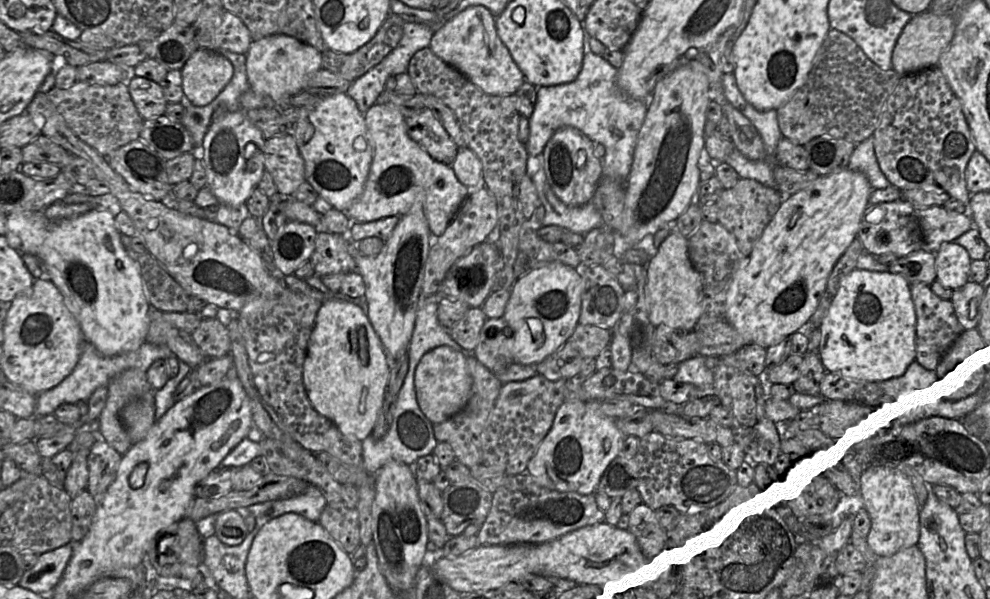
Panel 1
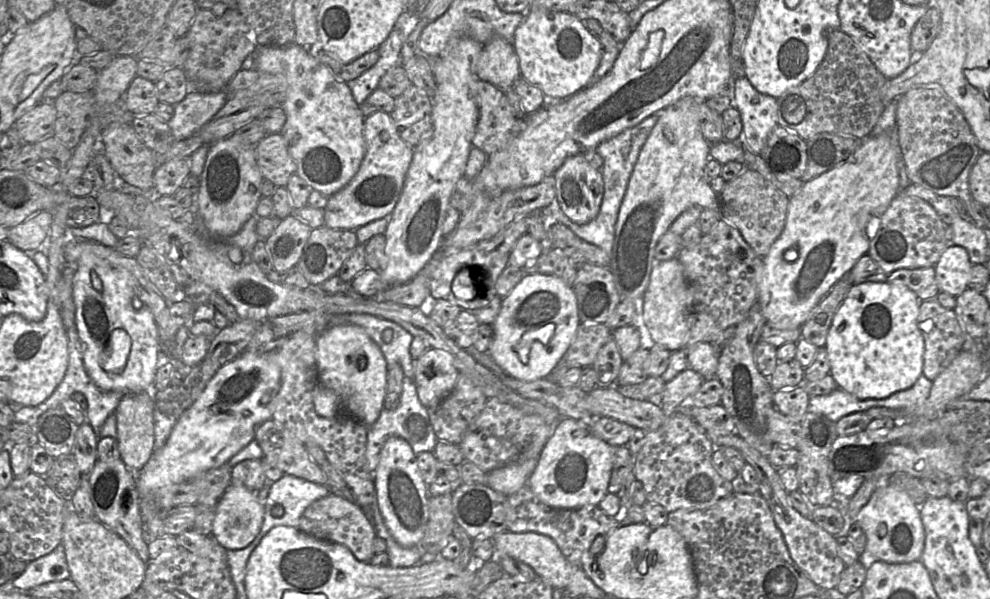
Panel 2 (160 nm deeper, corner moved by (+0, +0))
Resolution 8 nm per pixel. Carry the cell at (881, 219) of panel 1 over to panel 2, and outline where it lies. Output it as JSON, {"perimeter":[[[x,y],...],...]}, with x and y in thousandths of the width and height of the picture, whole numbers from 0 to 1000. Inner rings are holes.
{"perimeter":[[[909,319],[904,327],[889,364],[890,369],[886,387],[879,401],[877,424],[888,441],[895,457],[911,447],[926,449],[944,444],[951,424],[963,407],[961,406],[961,377],[952,369],[944,349],[934,334],[918,327],[912,319]]]}

